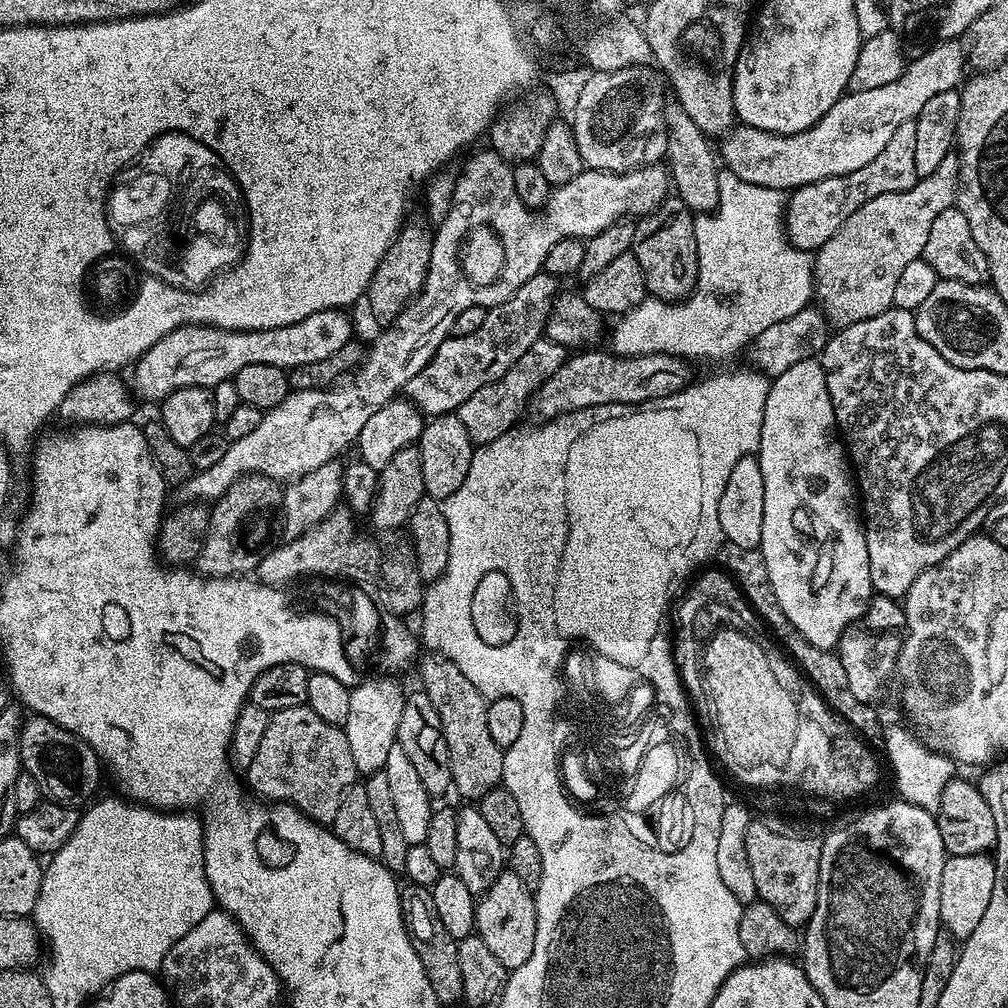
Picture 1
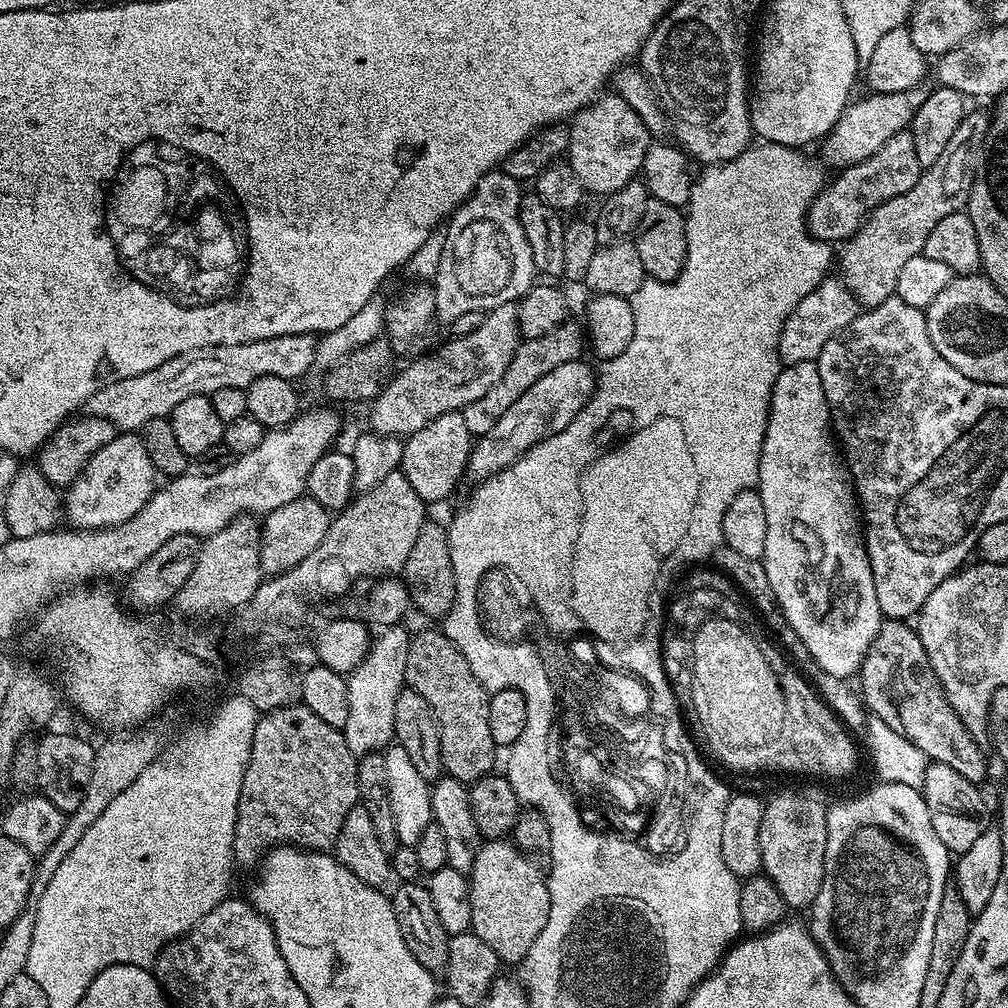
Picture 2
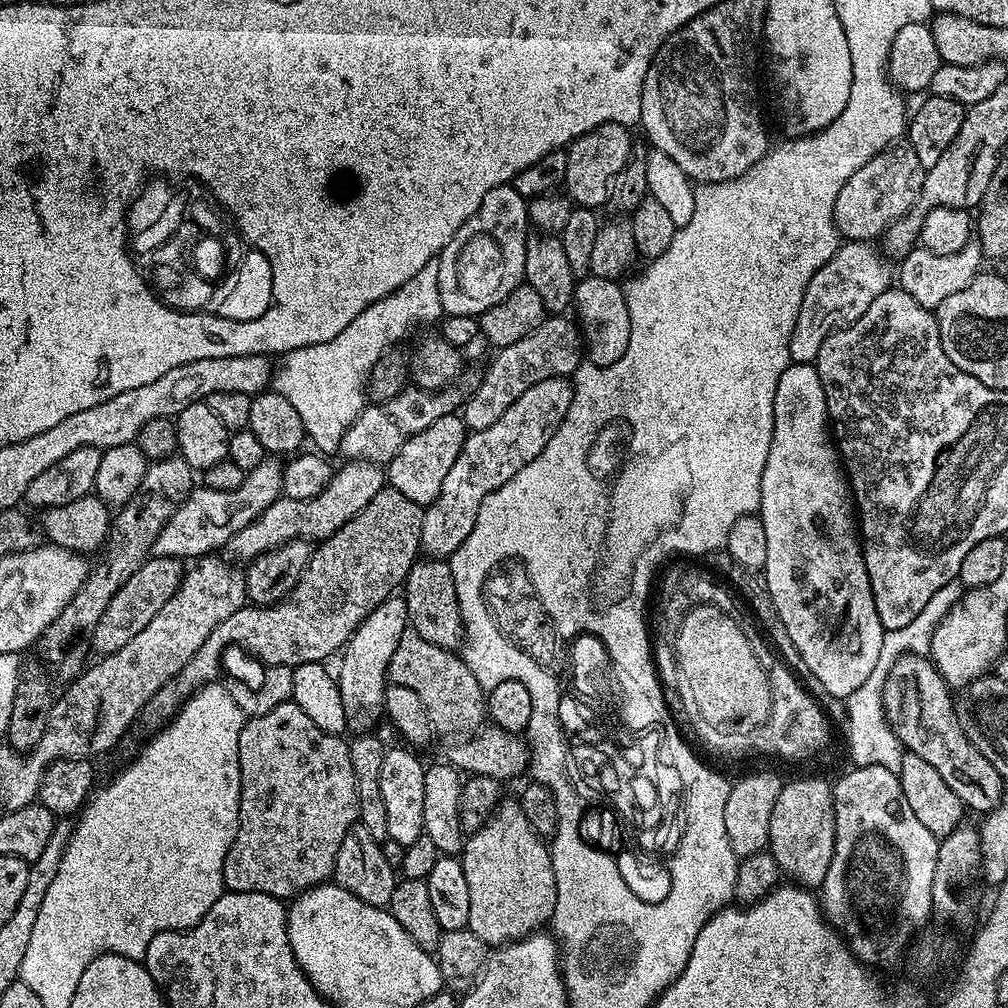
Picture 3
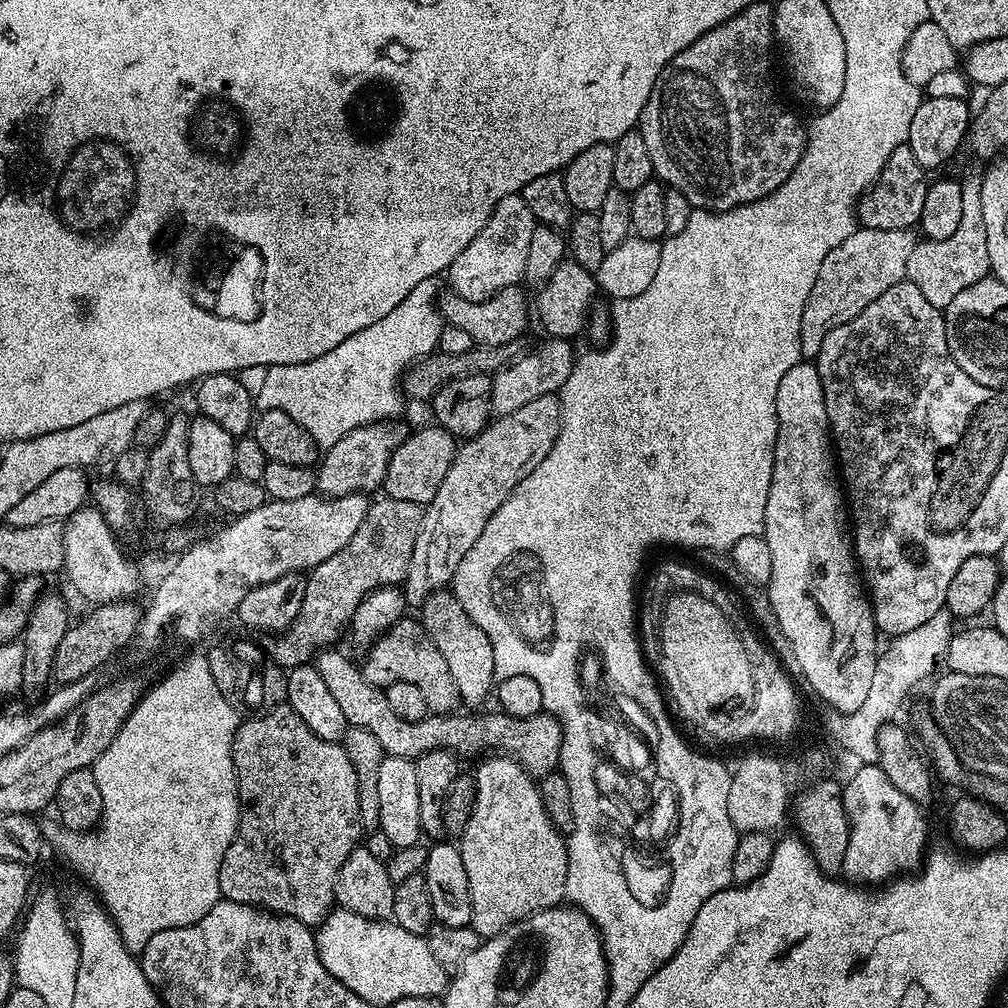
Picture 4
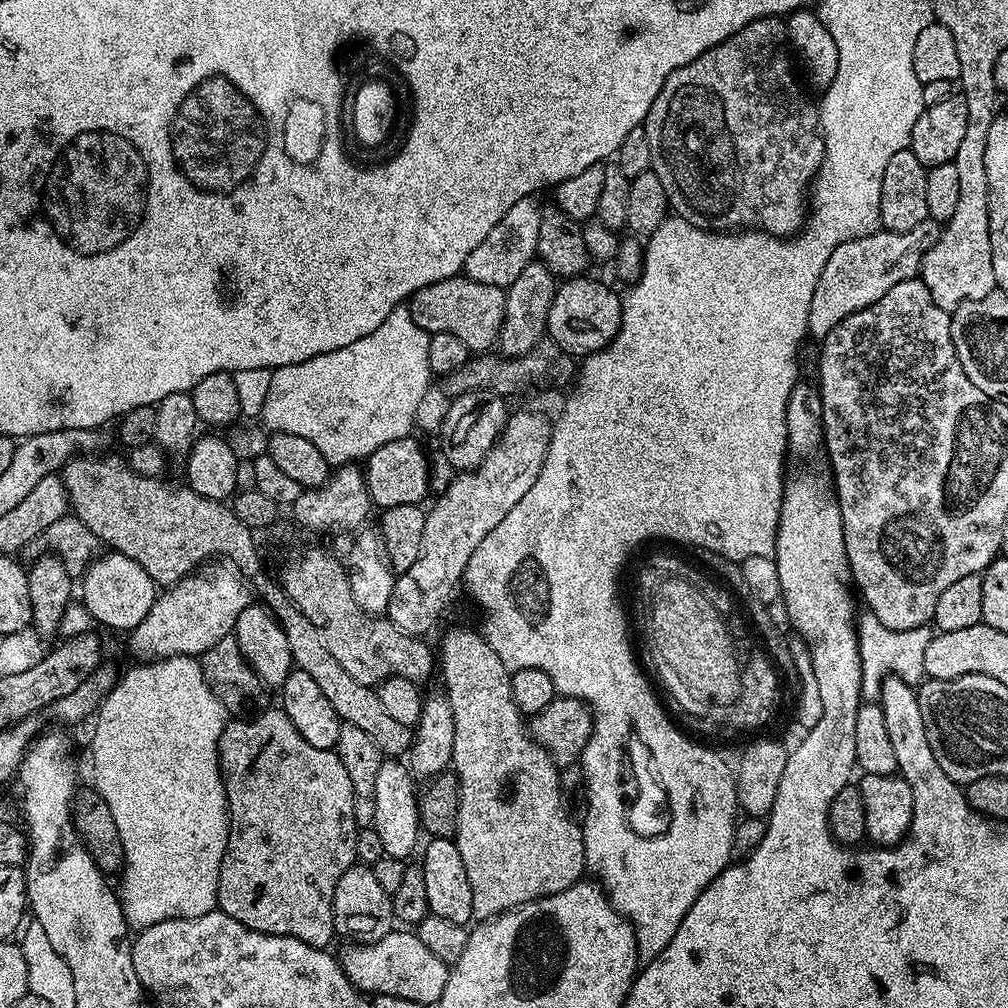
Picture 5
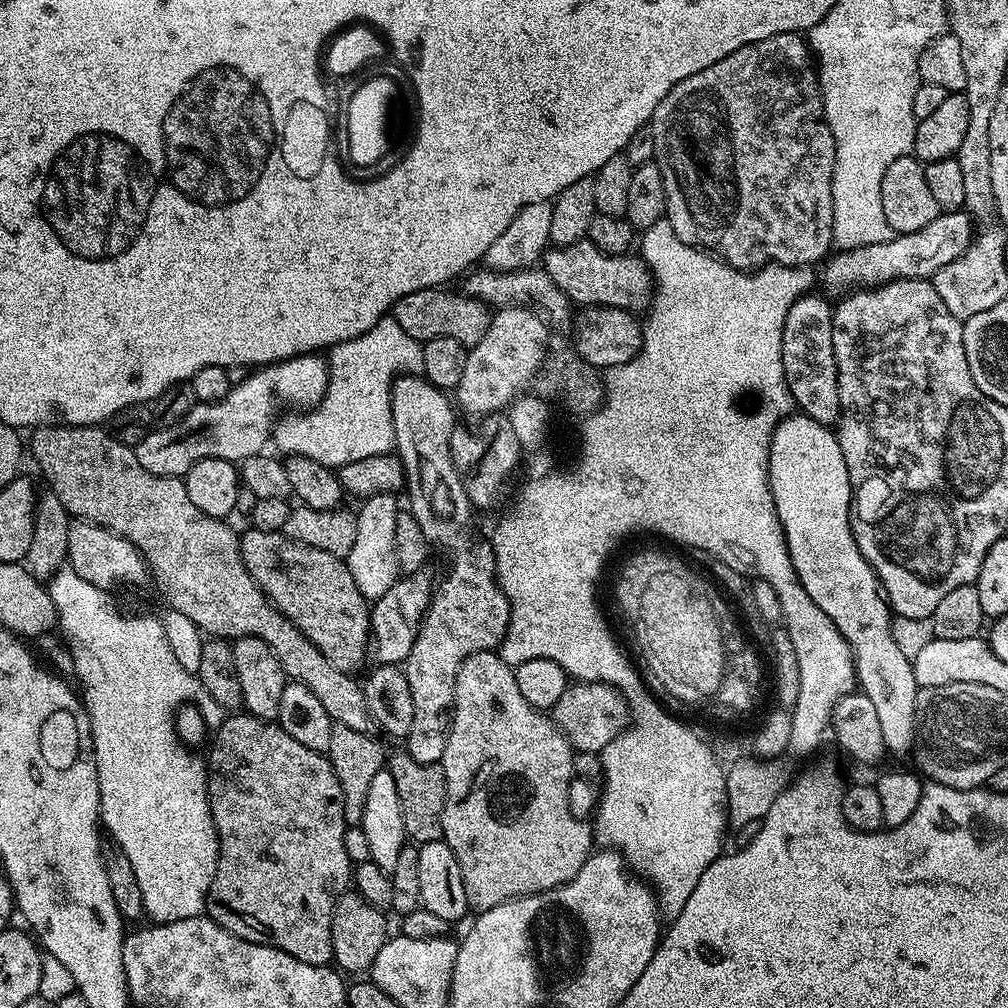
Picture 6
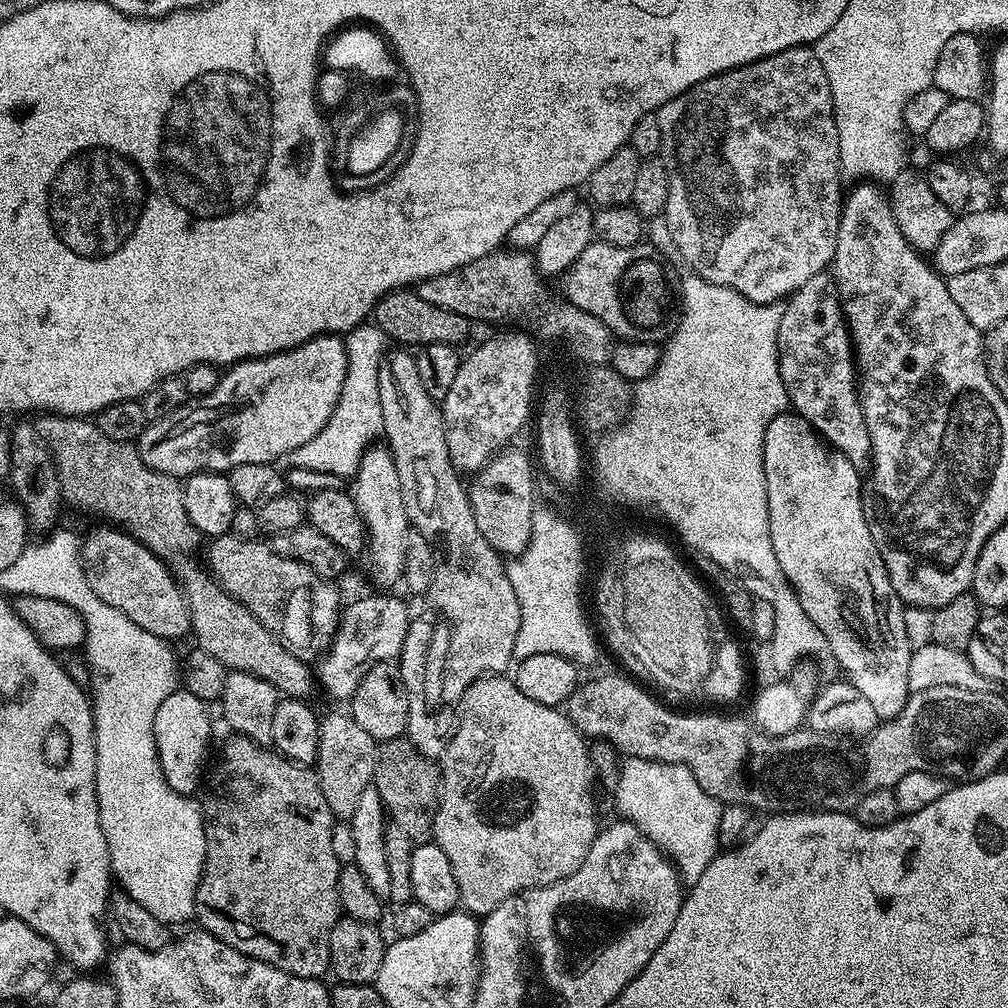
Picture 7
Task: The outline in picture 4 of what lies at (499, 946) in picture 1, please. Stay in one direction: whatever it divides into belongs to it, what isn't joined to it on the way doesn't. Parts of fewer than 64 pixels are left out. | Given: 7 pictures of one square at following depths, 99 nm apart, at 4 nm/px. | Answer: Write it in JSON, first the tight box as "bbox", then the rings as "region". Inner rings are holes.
{"bbox":[458,754,568,938],"region":[[[492,754],[477,764],[480,765],[474,771],[474,810],[470,822],[466,822],[466,830],[458,837],[458,847],[462,863],[466,865],[466,882],[470,882],[470,927],[481,938],[487,938],[497,936],[527,916],[565,903],[568,845],[561,829],[556,828],[546,814],[539,783],[517,760],[503,754]]]}

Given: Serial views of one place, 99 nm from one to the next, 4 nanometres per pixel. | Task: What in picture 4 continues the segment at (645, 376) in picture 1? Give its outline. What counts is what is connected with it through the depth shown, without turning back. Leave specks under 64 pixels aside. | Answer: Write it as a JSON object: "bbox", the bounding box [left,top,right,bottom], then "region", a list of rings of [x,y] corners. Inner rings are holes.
{"bbox":[402,395,560,606],"region":[[[555,395],[534,398],[534,402],[526,402],[514,410],[514,414],[496,416],[486,427],[471,440],[463,441],[456,449],[456,456],[450,462],[450,470],[446,470],[446,478],[442,478],[442,486],[438,486],[438,494],[424,508],[424,517],[418,538],[414,542],[414,554],[410,558],[408,573],[402,585],[405,605],[423,606],[430,594],[447,589],[458,570],[458,562],[466,558],[470,546],[478,542],[482,530],[486,530],[486,522],[506,502],[506,498],[534,470],[538,470],[538,462],[546,458],[552,449],[552,441],[560,432],[560,401]]]}

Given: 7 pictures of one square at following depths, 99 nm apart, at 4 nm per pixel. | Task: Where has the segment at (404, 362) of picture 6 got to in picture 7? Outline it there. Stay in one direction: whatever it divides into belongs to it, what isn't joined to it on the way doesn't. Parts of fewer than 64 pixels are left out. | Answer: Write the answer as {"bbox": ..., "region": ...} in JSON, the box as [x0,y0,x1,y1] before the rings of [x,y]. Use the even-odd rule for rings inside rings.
{"bbox":[290,322,390,478],"region":[[[375,322],[359,324],[343,337],[346,350],[346,378],[342,394],[324,426],[308,442],[290,453],[296,468],[309,468],[313,474],[325,472],[342,478],[356,475],[362,454],[382,432],[382,406],[378,402],[378,366],[390,347],[390,339]]]}

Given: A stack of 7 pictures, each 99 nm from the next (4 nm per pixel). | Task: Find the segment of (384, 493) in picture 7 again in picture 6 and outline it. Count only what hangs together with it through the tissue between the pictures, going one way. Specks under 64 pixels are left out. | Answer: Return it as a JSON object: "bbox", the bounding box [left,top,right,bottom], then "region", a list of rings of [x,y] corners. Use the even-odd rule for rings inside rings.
{"bbox":[346,494,402,602],"region":[[[378,494],[363,501],[356,512],[358,522],[358,534],[354,538],[354,546],[350,546],[350,554],[346,557],[346,563],[350,570],[350,578],[354,578],[354,586],[358,586],[364,599],[375,602],[401,579],[402,573],[396,543],[394,542],[394,530],[398,527],[401,505],[396,505],[397,497],[392,494]]]}

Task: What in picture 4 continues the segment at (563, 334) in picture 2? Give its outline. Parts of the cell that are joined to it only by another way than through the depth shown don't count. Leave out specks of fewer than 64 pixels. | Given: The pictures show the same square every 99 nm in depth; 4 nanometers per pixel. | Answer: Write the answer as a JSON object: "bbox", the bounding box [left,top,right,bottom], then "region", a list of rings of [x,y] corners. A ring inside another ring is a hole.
{"bbox":[491,338,577,416],"region":[[[544,338],[533,352],[517,355],[511,364],[504,365],[499,372],[492,376],[491,411],[496,416],[514,414],[526,402],[534,402],[534,398],[551,396],[559,393],[561,386],[570,378],[570,370],[576,365],[577,353],[567,339]]]}

